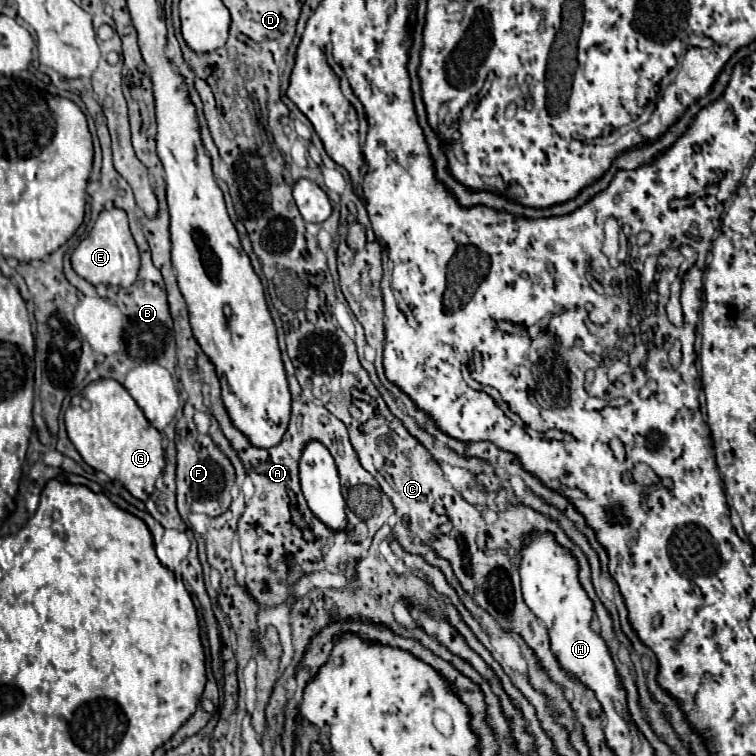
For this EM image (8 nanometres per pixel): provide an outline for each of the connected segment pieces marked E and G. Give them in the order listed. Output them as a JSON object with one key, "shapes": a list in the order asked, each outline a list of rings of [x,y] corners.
{"shapes":[[[[116,207],[110,211],[102,211],[90,235],[84,241],[80,241],[80,245],[74,249],[70,261],[72,261],[72,269],[92,285],[104,283],[104,285],[130,287],[136,281],[140,269],[140,253],[128,229],[126,213]]],[[[100,379],[86,385],[72,397],[64,423],[72,445],[92,469],[110,475],[110,479],[118,479],[132,497],[140,501],[148,499],[154,491],[156,477],[164,469],[162,435],[148,423],[132,395],[118,381]]]]}

